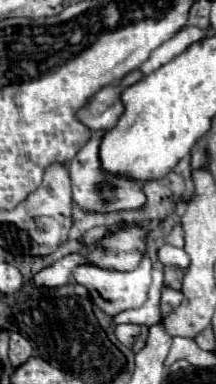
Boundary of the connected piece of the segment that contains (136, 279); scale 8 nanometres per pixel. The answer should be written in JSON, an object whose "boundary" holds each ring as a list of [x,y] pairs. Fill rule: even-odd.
{"boundary":[[[147,255],[147,259],[141,259],[139,265],[133,271],[115,271],[115,269],[103,269],[97,265],[77,265],[73,271],[73,277],[77,283],[85,285],[93,303],[107,313],[109,317],[115,317],[121,311],[127,309],[137,309],[147,301],[147,293],[151,287],[151,259]]]}

